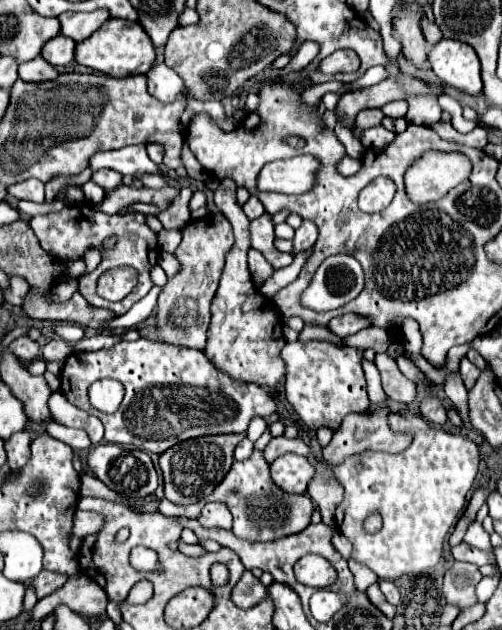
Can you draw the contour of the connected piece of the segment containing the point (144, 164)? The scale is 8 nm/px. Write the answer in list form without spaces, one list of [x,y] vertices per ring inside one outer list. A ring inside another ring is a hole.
[[[129,145],[117,151],[103,151],[95,153],[89,161],[91,171],[99,169],[113,169],[121,175],[135,175],[135,173],[157,173],[159,167],[149,159],[145,145]]]

